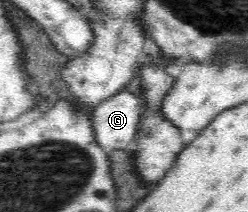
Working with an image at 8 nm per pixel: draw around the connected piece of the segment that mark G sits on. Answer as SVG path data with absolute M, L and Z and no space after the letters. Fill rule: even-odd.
M122 90L100 101L89 113L97 144L107 153L133 147L144 103Z

